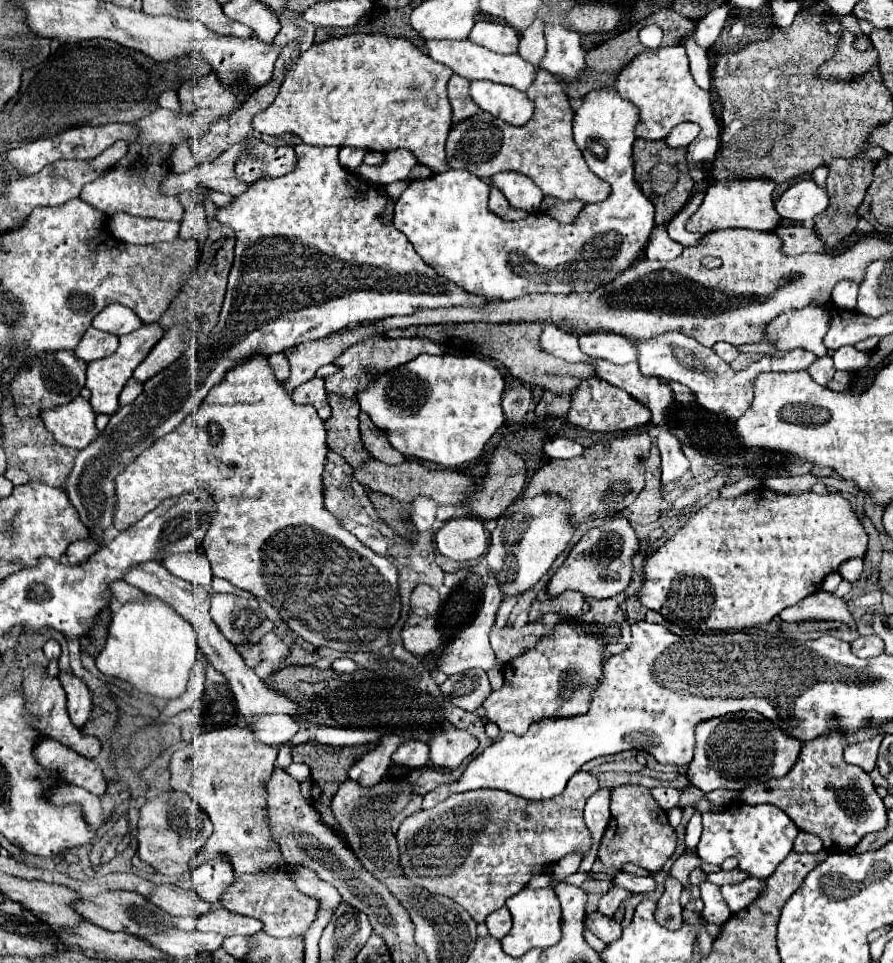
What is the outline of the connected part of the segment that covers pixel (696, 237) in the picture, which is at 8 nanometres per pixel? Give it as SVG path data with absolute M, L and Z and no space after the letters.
M703 194L693 196L693 200L683 208L683 212L679 212L679 214L669 222L669 226L667 226L669 238L675 240L675 242L679 242L679 244L685 246L685 248L687 248L687 246L695 246L695 242L701 242L701 238L703 238L703 234L689 232L689 230L685 228L687 218L697 210L697 206L701 204L701 198L703 198Z

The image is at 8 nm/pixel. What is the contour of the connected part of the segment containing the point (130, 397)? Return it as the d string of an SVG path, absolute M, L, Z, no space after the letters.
M129 380L127 384L125 384L125 388L123 388L123 392L119 394L119 404L123 406L123 404L131 404L139 394L141 394L141 384L137 384L137 382L133 382L133 380Z

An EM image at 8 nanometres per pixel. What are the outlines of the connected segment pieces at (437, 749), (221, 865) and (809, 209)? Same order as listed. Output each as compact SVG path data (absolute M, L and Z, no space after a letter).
M445 728L429 738L429 760L437 768L457 768L477 748L477 738L459 728Z
M215 858L195 868L191 886L195 888L199 898L217 906L223 900L223 890L231 886L231 880L233 880L231 864L225 858Z
M799 180L797 184L789 186L775 204L777 212L781 212L783 218L799 224L813 224L815 216L827 210L829 198L827 190L819 184L811 180Z

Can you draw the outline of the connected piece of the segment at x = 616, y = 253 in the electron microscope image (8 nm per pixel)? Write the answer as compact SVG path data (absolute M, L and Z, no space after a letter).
M603 86L591 90L583 96L579 110L573 116L573 138L577 148L583 152L587 164L593 173L611 184L611 194L603 202L587 204L585 210L577 216L573 224L559 224L543 212L529 214L525 220L503 220L489 210L489 186L469 174L467 170L445 170L433 174L425 180L411 180L407 190L395 202L393 224L401 230L413 244L415 252L433 266L447 280L463 286L471 294L483 294L485 298L513 300L531 292L551 292L551 294L569 294L569 292L593 292L599 286L615 280L623 270L627 270L641 248L647 244L651 230L655 228L655 206L653 202L637 188L633 180L633 160L631 150L635 142L635 126L639 124L639 110L633 102L619 98L615 88Z

